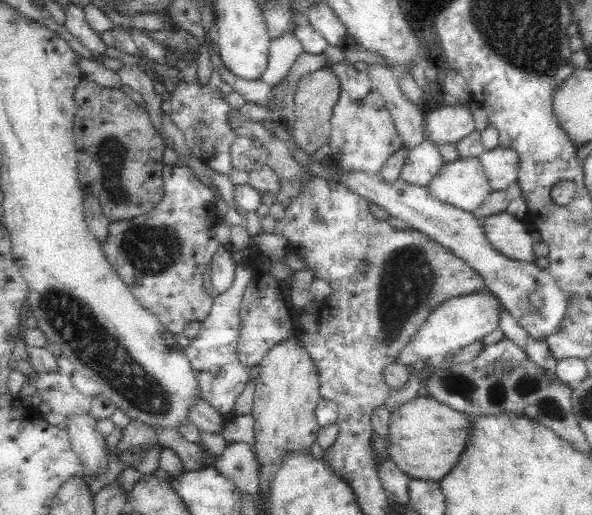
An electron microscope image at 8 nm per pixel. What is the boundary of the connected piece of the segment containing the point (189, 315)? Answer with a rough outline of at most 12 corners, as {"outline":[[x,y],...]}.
{"outline":[[164,164],[147,213],[101,246],[139,305],[176,334],[214,295],[215,195]]}

